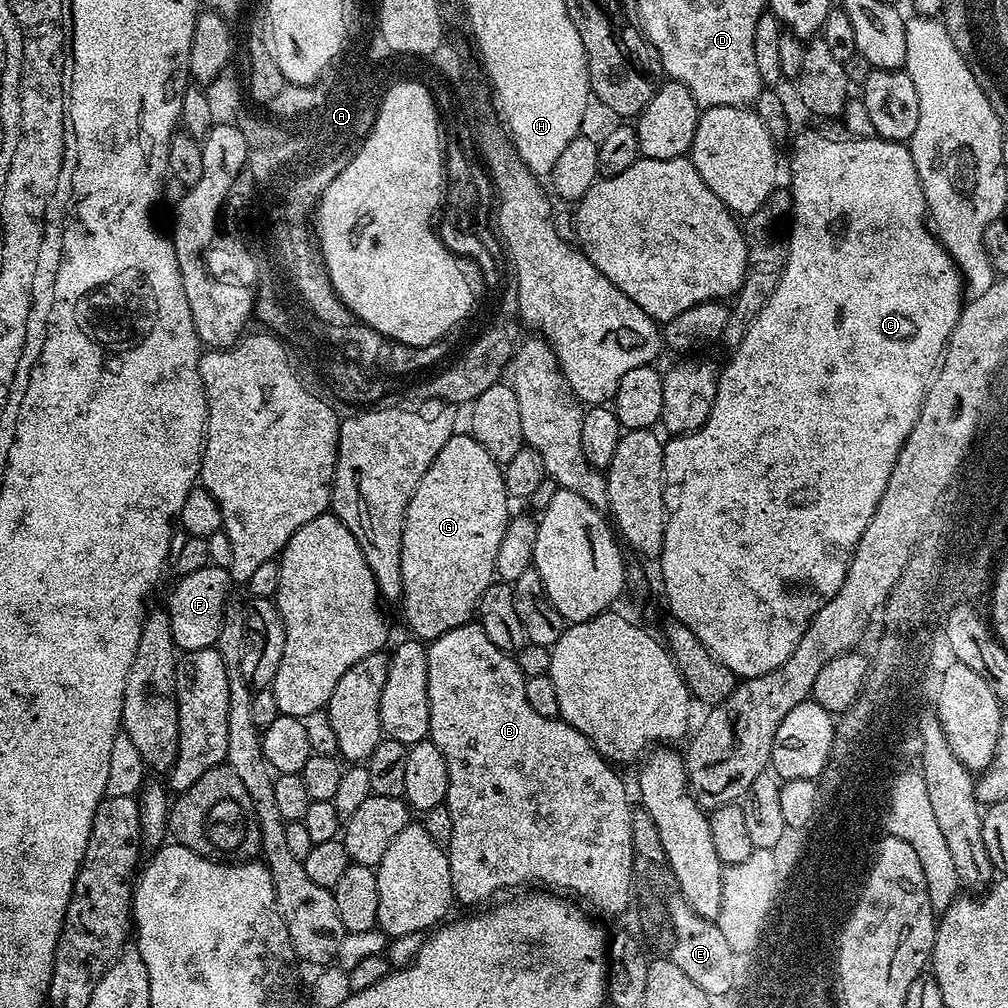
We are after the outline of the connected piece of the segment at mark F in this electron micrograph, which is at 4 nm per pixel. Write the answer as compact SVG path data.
M209 566L194 570L194 574L189 576L179 577L175 582L176 589L168 600L168 624L172 627L171 643L175 644L181 653L213 647L222 626L224 603L230 595L228 569Z

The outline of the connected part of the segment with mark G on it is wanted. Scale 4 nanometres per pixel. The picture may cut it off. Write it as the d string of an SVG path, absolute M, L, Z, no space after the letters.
M472 435L451 436L446 442L446 446L442 446L442 450L438 450L438 458L434 458L434 462L430 462L430 470L426 470L426 474L422 474L422 482L418 482L404 515L404 529L402 530L402 590L404 595L402 605L404 604L404 620L408 623L409 630L412 631L409 633L415 639L421 642L437 640L442 634L469 623L477 615L482 594L486 594L486 590L494 583L496 576L498 546L502 546L502 534L510 519L508 503L510 503L510 497L504 485L504 473L501 465L497 464L494 458L490 458L490 454L486 454L486 450Z

